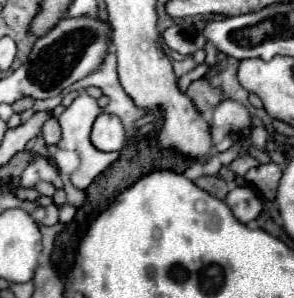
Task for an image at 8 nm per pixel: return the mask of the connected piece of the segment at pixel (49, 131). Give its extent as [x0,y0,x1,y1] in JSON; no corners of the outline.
[42,116,60,144]

